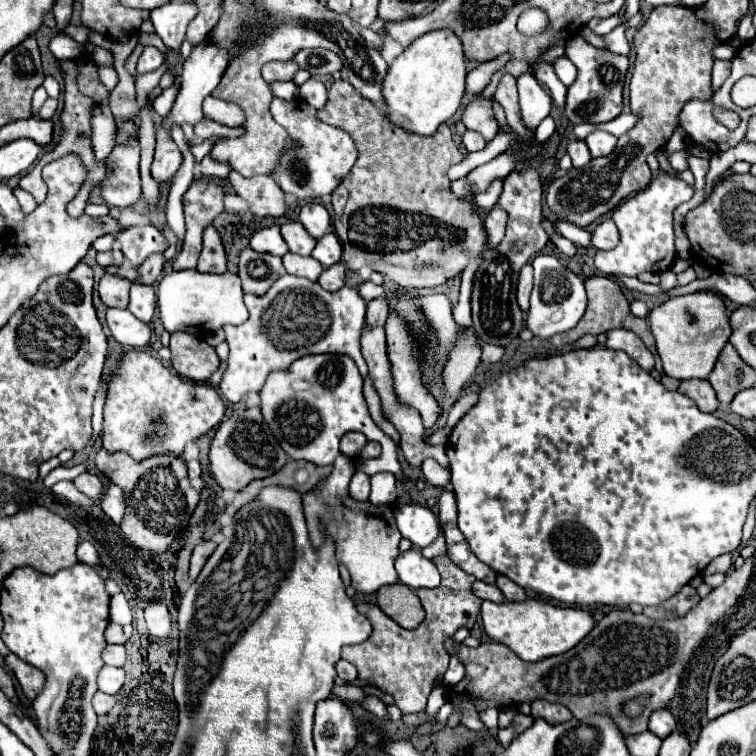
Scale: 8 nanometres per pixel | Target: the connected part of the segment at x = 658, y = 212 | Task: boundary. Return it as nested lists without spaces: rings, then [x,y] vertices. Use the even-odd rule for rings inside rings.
[[[660,174],[656,176],[648,188],[638,192],[636,196],[624,200],[612,214],[612,220],[616,222],[620,230],[620,244],[608,252],[596,252],[594,262],[600,272],[606,276],[638,276],[642,272],[662,274],[672,268],[676,250],[674,250],[674,218],[672,212],[682,202],[690,200],[694,194],[694,188],[688,186],[684,180]]]

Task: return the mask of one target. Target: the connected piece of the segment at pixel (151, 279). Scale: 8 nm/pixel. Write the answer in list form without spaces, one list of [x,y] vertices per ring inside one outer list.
[[[152,254],[152,256],[140,266],[140,276],[142,276],[142,280],[138,280],[138,282],[140,282],[140,284],[154,284],[154,282],[158,282],[160,274],[164,272],[164,266],[166,266],[164,254]]]

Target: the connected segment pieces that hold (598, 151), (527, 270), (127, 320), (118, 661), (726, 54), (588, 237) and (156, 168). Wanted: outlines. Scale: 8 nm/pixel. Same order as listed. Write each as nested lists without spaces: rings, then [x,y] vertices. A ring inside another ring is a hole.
[[[592,132],[592,134],[588,134],[586,144],[588,144],[588,148],[590,148],[592,158],[596,158],[596,156],[608,156],[608,154],[614,150],[616,140],[618,140],[618,138],[614,138],[614,136],[608,134],[608,132]]]
[[[530,262],[520,270],[520,278],[518,278],[518,288],[516,288],[516,298],[518,298],[518,306],[526,312],[528,310],[528,296],[532,290],[532,266]]]
[[[108,308],[106,310],[106,324],[116,338],[116,342],[124,346],[142,348],[150,340],[150,326],[134,318],[128,310],[120,308]]]
[[[108,644],[108,646],[102,650],[102,660],[104,660],[104,664],[108,664],[108,666],[124,666],[124,662],[126,662],[126,650],[124,650],[124,646]]]
[[[729,42],[720,44],[713,50],[715,59],[732,60],[736,54],[736,50],[730,45]]]
[[[558,222],[556,228],[558,228],[558,232],[564,238],[568,238],[570,242],[574,242],[576,246],[592,246],[592,232],[590,230],[578,228],[578,226],[568,224],[568,222]]]
[[[156,118],[156,154],[154,154],[154,162],[152,162],[152,176],[154,180],[170,180],[180,164],[182,164],[182,152],[180,148],[174,144],[174,140],[170,140],[170,136],[162,130],[158,130],[158,118]]]

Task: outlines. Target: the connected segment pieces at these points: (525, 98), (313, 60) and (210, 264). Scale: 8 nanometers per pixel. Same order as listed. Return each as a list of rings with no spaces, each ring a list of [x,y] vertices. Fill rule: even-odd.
[[[522,74],[518,78],[520,88],[520,108],[522,118],[528,128],[536,128],[552,110],[550,94],[536,82],[532,74]]]
[[[300,50],[292,60],[312,76],[334,74],[342,68],[342,60],[330,50]]]
[[[212,224],[206,226],[206,230],[204,230],[204,248],[202,248],[202,254],[198,260],[198,270],[200,272],[216,272],[216,274],[226,272],[224,246]]]

